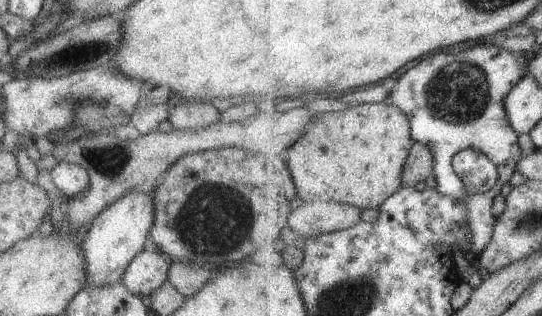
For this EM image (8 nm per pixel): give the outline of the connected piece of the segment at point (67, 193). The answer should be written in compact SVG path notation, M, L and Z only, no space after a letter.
M50 162L51 178L53 184L59 189L66 201L79 197L89 184L87 171L73 163Z

